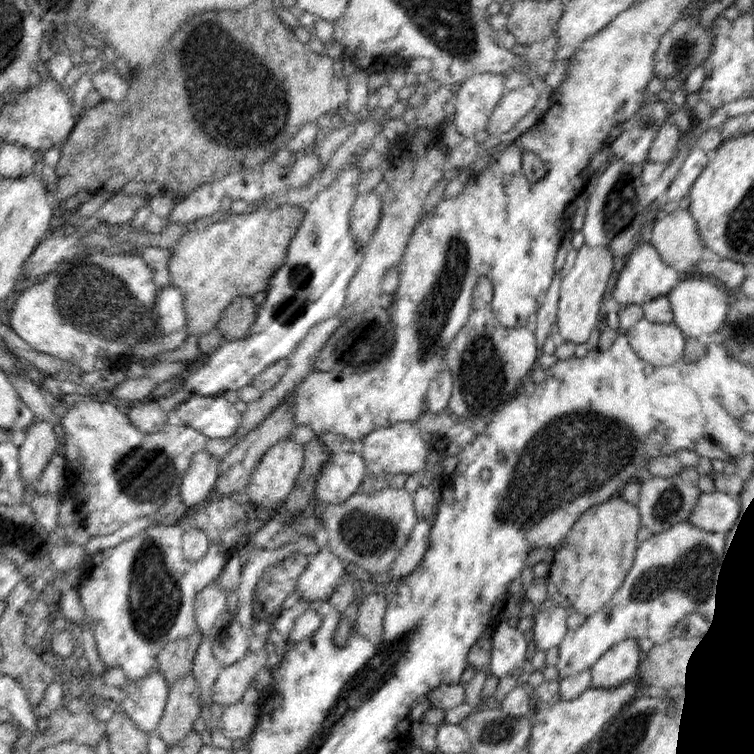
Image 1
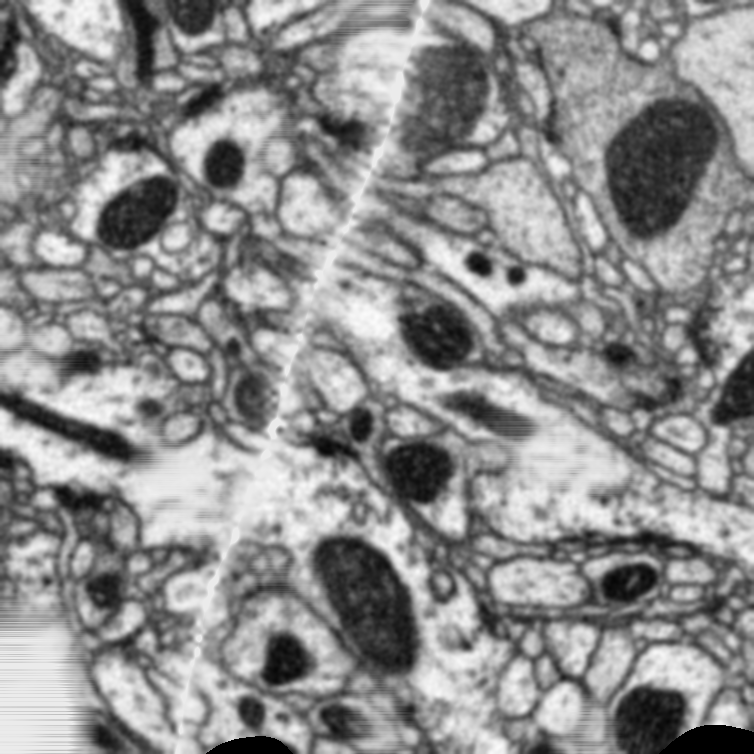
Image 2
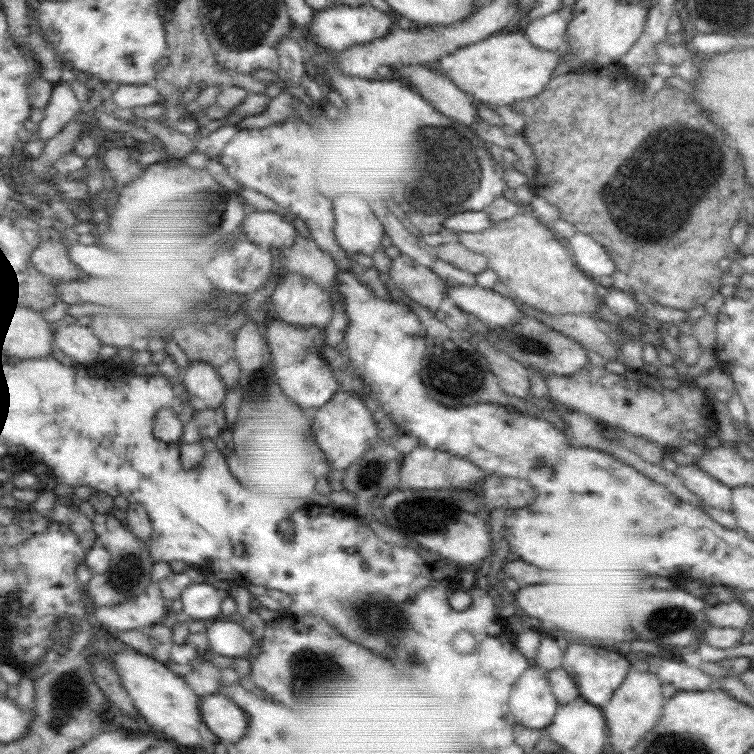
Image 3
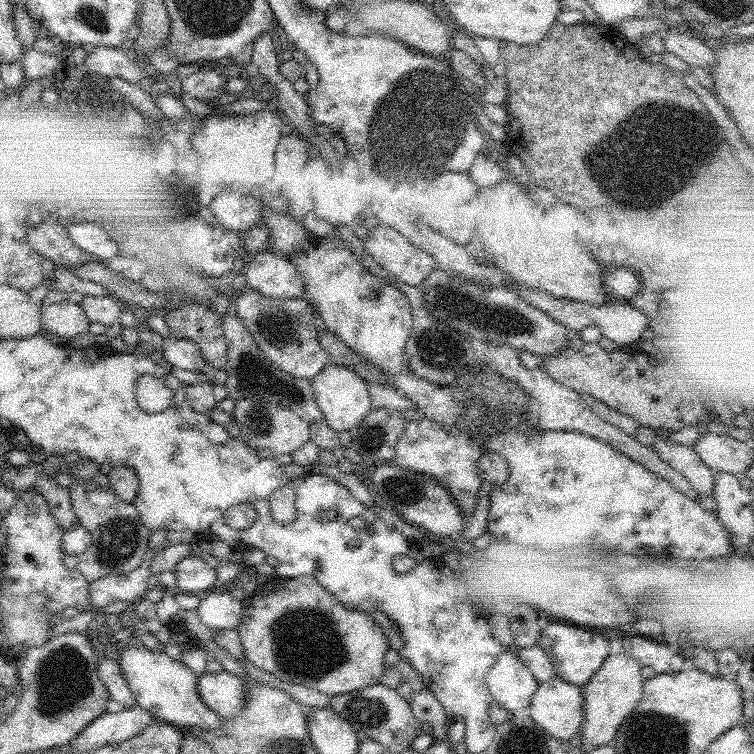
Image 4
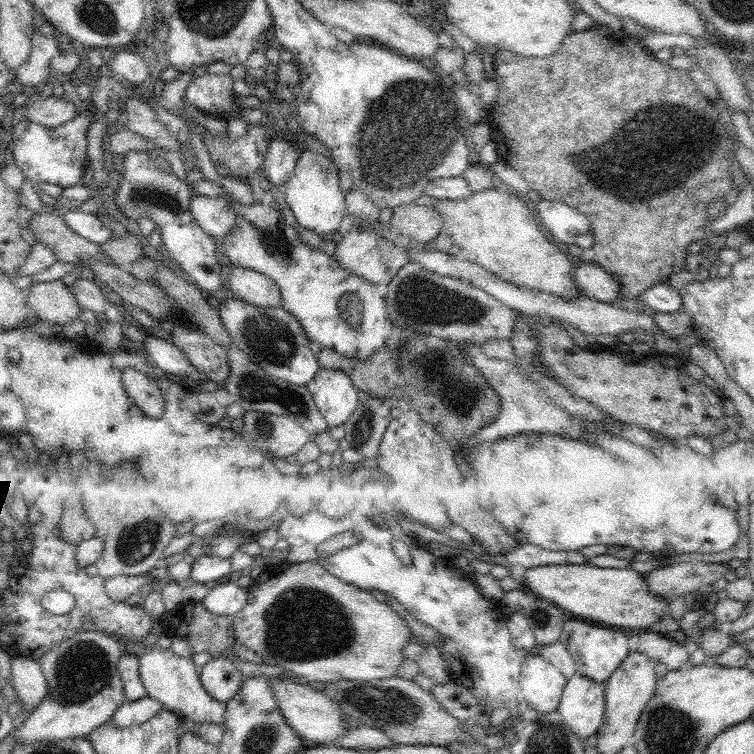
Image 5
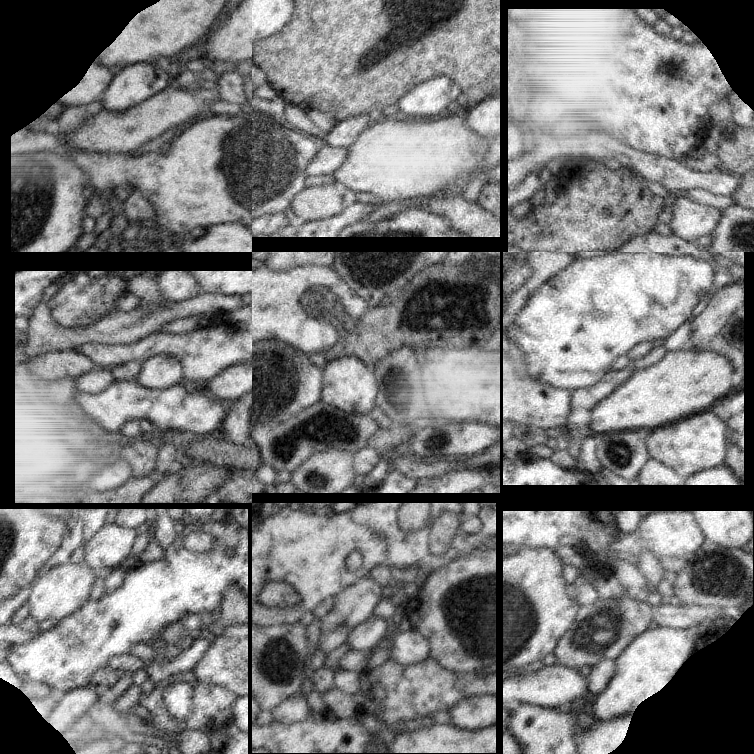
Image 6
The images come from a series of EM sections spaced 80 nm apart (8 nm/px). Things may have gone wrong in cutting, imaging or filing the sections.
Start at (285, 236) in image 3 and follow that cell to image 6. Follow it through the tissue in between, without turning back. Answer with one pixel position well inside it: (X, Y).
(160, 371)

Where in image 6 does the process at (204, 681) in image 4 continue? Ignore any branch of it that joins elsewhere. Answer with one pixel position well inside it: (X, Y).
(476, 713)

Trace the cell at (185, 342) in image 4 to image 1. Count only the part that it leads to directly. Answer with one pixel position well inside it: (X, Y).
(324, 572)

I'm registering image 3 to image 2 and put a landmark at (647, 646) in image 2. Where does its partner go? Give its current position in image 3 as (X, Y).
(673, 692)

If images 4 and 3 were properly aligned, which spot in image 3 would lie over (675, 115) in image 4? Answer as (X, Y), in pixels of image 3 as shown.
(684, 133)

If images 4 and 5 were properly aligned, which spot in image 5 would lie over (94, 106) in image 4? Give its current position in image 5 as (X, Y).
(104, 106)

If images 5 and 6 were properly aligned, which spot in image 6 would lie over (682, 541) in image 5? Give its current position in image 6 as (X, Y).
(679, 303)

